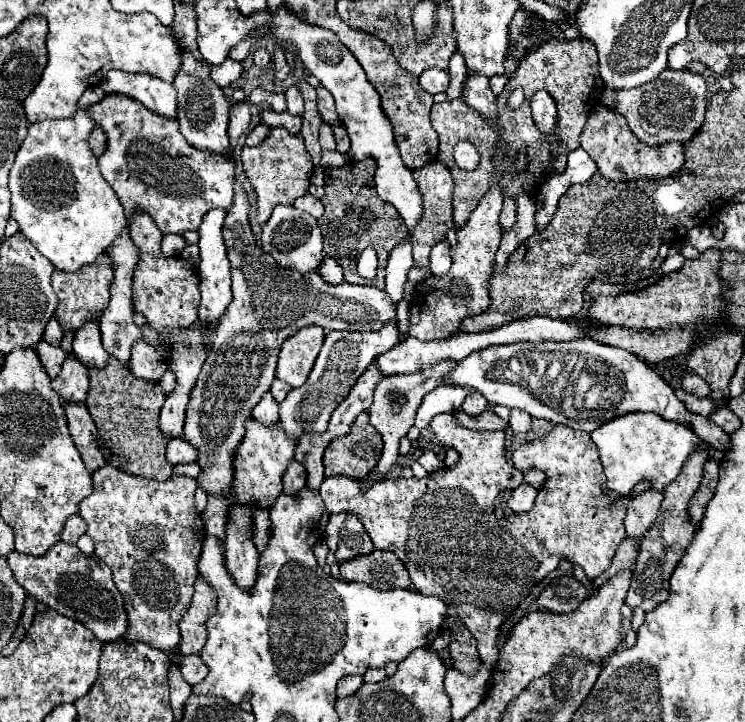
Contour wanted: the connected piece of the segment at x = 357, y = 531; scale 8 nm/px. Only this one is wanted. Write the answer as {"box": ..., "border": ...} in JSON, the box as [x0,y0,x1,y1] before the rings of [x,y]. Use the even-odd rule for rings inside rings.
{"box":[336,514,374,564],"border":[[[346,514],[346,520],[340,528],[340,542],[336,550],[336,564],[344,564],[356,556],[370,554],[374,550],[374,544],[370,536],[366,534],[364,526],[354,514]]]}

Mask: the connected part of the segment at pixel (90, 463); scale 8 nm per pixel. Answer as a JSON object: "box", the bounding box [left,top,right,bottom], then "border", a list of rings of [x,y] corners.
{"box":[66,404,104,472],"border":[[[66,404],[66,420],[70,436],[90,472],[96,472],[100,466],[104,466],[102,452],[98,450],[98,430],[92,422],[88,408],[84,404]]]}

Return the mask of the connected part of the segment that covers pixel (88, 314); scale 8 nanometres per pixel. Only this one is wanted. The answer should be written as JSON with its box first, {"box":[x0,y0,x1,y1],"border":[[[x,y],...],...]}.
{"box":[52,254,112,328],"border":[[[100,254],[94,264],[80,268],[80,272],[72,272],[64,276],[64,272],[52,274],[52,286],[58,294],[58,310],[56,318],[60,320],[62,328],[80,328],[88,318],[100,316],[104,304],[108,304],[108,284],[112,282],[112,268],[108,264],[108,254]]]}

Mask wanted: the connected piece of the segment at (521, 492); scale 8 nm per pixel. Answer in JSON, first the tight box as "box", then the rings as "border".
{"box":[508,484,536,512],"border":[[[520,484],[516,490],[512,490],[512,498],[508,500],[508,506],[512,512],[528,512],[534,504],[536,490],[528,484]]]}

